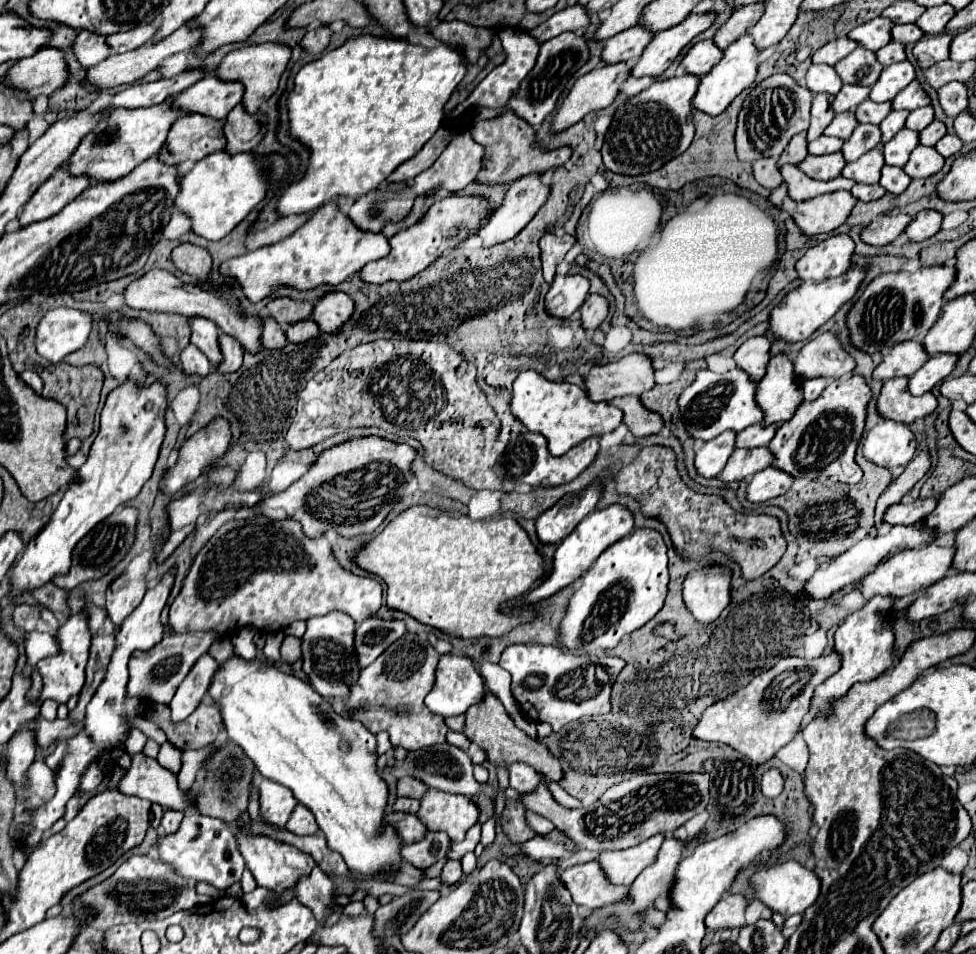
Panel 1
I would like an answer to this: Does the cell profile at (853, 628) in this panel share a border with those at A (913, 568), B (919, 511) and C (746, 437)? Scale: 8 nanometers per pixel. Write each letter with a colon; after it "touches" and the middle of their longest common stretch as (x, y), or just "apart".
A: touches (882, 596)
B: apart
C: apart

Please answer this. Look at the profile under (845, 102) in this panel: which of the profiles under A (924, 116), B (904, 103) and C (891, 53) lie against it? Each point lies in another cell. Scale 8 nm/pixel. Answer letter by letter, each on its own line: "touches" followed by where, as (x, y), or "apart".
A: apart
B: apart
C: apart

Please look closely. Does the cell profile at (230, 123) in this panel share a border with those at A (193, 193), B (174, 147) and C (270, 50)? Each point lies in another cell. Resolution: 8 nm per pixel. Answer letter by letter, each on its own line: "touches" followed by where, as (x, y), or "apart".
A: touches (236, 153)
B: touches (221, 136)
C: touches (247, 112)

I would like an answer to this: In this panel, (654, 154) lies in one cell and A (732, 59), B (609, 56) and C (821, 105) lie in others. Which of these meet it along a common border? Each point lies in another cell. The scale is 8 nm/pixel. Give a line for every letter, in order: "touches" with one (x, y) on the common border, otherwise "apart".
A: touches (694, 93)
B: apart
C: apart

